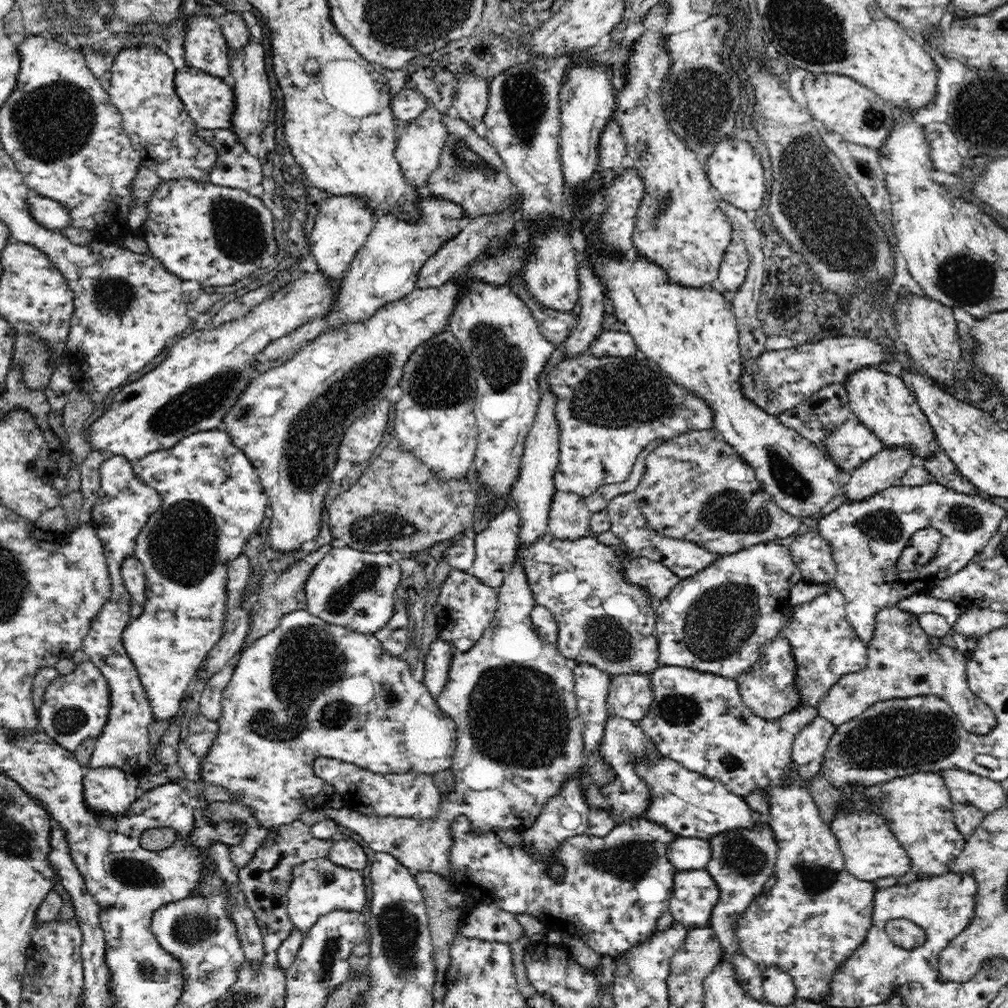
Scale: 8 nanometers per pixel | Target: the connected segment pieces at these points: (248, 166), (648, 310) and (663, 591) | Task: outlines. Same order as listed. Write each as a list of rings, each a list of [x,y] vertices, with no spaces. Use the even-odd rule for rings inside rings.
[[[203,129],[202,135],[216,147],[219,154],[218,166],[212,171],[212,183],[248,191],[263,182],[261,158],[250,154],[244,140],[233,130]]]
[[[633,255],[624,260],[602,260],[602,263],[604,266],[600,266],[600,271],[603,278],[607,279],[615,316],[629,327],[629,333],[639,350],[678,386],[706,401],[712,409],[712,428],[720,433],[726,445],[733,448],[733,453],[738,454],[740,460],[753,470],[756,480],[778,508],[798,518],[818,514],[838,494],[844,482],[841,472],[830,462],[822,448],[780,422],[776,415],[758,406],[743,391],[739,332],[731,304],[726,302],[726,297],[710,287],[689,289],[670,283],[658,265],[648,263],[639,256]]]
[[[640,556],[628,558],[627,574],[630,574],[632,582],[647,586],[655,598],[658,598],[658,602],[664,600],[683,579],[675,571],[664,566],[664,563]]]

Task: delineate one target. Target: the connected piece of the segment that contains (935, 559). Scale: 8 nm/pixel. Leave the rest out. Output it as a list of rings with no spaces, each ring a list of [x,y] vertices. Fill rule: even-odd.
[[[932,482],[922,486],[895,484],[880,494],[875,494],[866,502],[843,504],[825,517],[819,518],[818,533],[829,542],[834,559],[832,583],[844,593],[845,613],[860,641],[866,646],[871,645],[875,639],[877,618],[884,609],[898,607],[903,600],[912,595],[926,595],[940,579],[948,578],[962,570],[994,536],[1006,513],[1002,507],[982,497],[960,494],[938,482]],[[930,528],[940,531],[941,534],[940,544],[932,554],[932,558],[916,568],[902,570],[899,567],[902,565],[900,562],[904,551],[910,545],[911,538],[919,530]]]

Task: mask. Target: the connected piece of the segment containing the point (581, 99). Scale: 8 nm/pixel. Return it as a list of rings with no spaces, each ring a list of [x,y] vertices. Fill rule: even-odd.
[[[574,70],[561,87],[561,140],[560,161],[566,188],[588,179],[599,169],[596,160],[596,144],[604,122],[611,117],[614,95],[610,76],[605,70]]]

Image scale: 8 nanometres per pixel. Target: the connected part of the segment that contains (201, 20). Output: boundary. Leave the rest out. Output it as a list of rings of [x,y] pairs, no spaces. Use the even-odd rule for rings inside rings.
[[[210,16],[191,17],[183,48],[188,66],[226,78],[231,74],[231,56],[227,38],[218,21]]]

